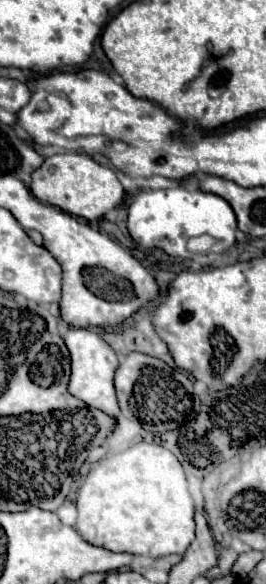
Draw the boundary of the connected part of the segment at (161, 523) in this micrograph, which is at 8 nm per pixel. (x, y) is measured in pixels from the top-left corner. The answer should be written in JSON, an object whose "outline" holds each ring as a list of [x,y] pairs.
{"outline":[[[137,443],[121,453],[101,459],[99,465],[89,471],[89,475],[85,477],[85,485],[81,485],[77,493],[77,511],[77,531],[83,535],[83,539],[95,547],[103,547],[109,551],[157,557],[185,553],[185,549],[195,539],[195,505],[183,467],[169,449],[155,443]]]}

